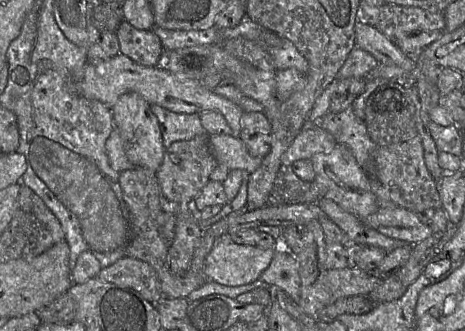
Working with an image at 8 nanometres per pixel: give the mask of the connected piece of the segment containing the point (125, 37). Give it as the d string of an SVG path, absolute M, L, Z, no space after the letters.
M124 19L117 30L117 36L120 53L136 63L148 67L158 66L161 63L164 48L153 30L137 29Z

